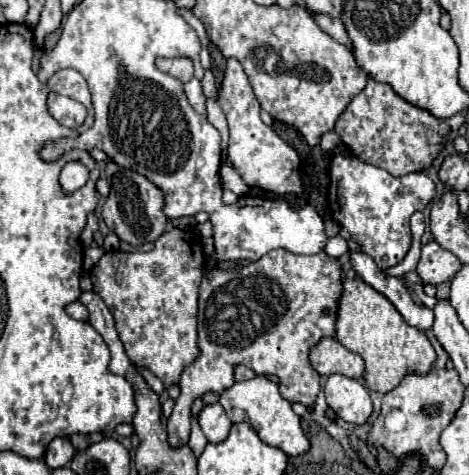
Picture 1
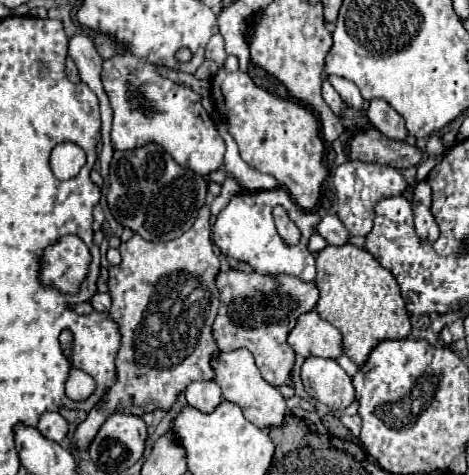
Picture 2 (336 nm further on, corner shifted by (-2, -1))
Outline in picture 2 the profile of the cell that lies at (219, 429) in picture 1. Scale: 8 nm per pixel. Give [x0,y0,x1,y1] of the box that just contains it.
[186,381,222,411]

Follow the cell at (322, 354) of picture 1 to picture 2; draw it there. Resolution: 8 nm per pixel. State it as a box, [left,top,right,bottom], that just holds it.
[288,311,344,359]

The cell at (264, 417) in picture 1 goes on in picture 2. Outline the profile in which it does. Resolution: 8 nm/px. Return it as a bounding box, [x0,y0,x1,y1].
[210,349,288,429]

